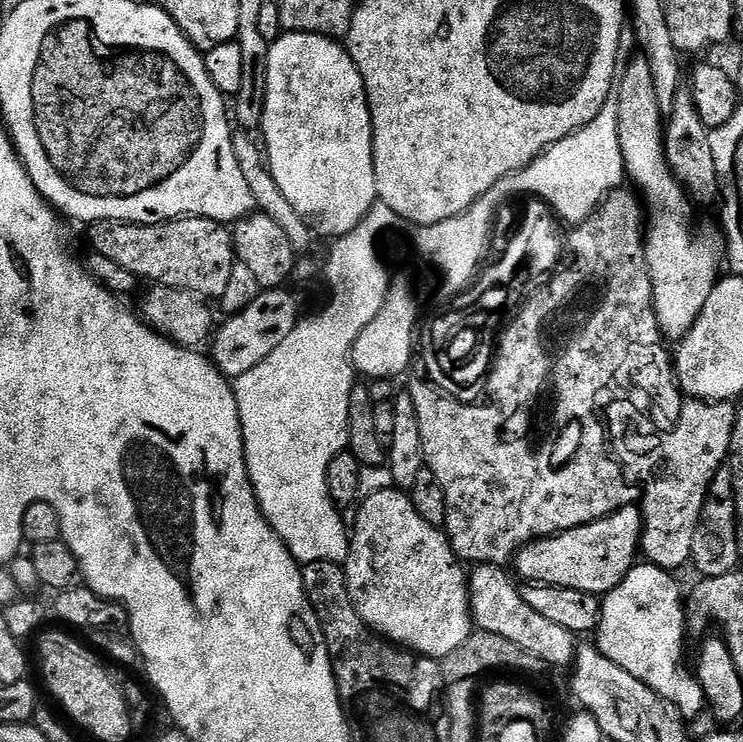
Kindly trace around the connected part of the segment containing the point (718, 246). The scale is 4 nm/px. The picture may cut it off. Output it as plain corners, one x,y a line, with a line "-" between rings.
637,58
626,65
625,72
628,73
625,76
623,73
618,80
620,101
614,105
624,171
627,179
633,180
631,183
635,191
646,205
644,257
652,283
656,320
665,341
679,342
694,326
698,314
702,314
702,306
706,306
706,298
710,298
721,275
725,239
719,231
700,228
696,232
692,225
694,205
684,185
676,179
675,172
668,165
668,153
664,146
666,124
655,97
649,61

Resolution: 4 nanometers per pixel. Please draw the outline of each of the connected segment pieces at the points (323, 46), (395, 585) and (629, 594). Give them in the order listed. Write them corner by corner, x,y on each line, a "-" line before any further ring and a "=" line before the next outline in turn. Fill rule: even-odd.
284,32
281,40
273,39
268,50
267,72
265,74
265,106
262,123
262,148
266,153
268,171
272,173
274,182
278,182
278,190
286,194
290,206
298,210
298,214
308,223
317,237
332,236
339,238
354,230
367,216
371,206
377,203
376,175
374,174
374,158
372,157
372,115
368,109
368,95
362,82
362,74
352,60
352,55
343,43
327,36
315,36
309,32
=
397,487
378,490
361,499
355,512
356,525
350,528
346,575
348,594
364,623
385,641
412,654
443,658
458,650
474,631
474,613
470,580
467,575
464,577
465,565
458,559
447,535
426,522
426,518
418,514
411,495
=
640,562
633,566
626,578
622,578
622,582
603,597
600,606
600,626
594,633
594,639
595,647
606,658
610,658
610,662
634,674
634,678
650,686
663,700
676,705
680,709
681,717
689,718
688,716
696,716
700,711
705,711
706,701
699,680
689,669
687,672
680,661
684,656
686,604
682,596
680,600
680,588
672,576
675,575
669,569
659,568
656,564

